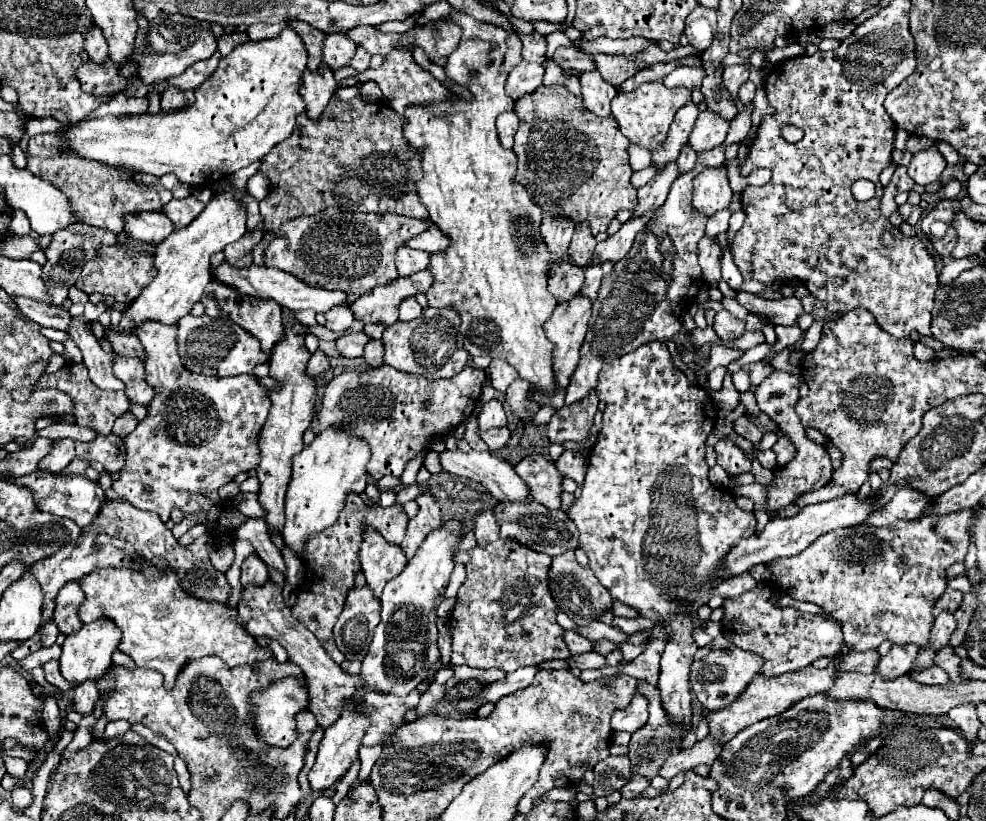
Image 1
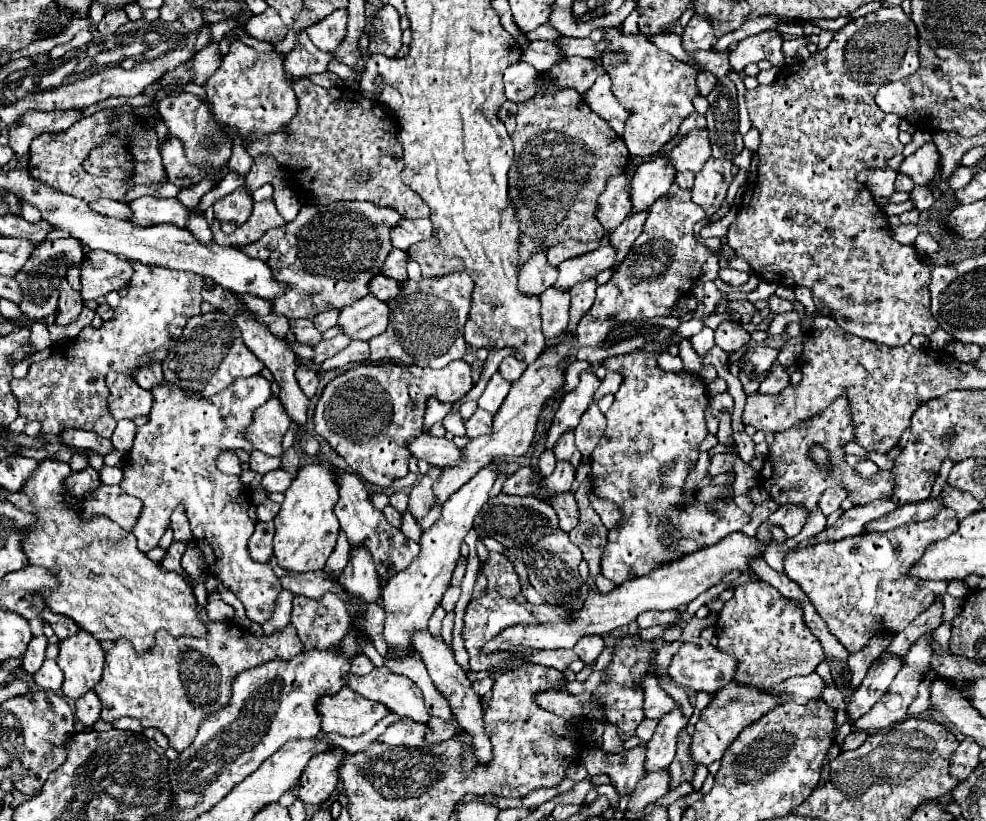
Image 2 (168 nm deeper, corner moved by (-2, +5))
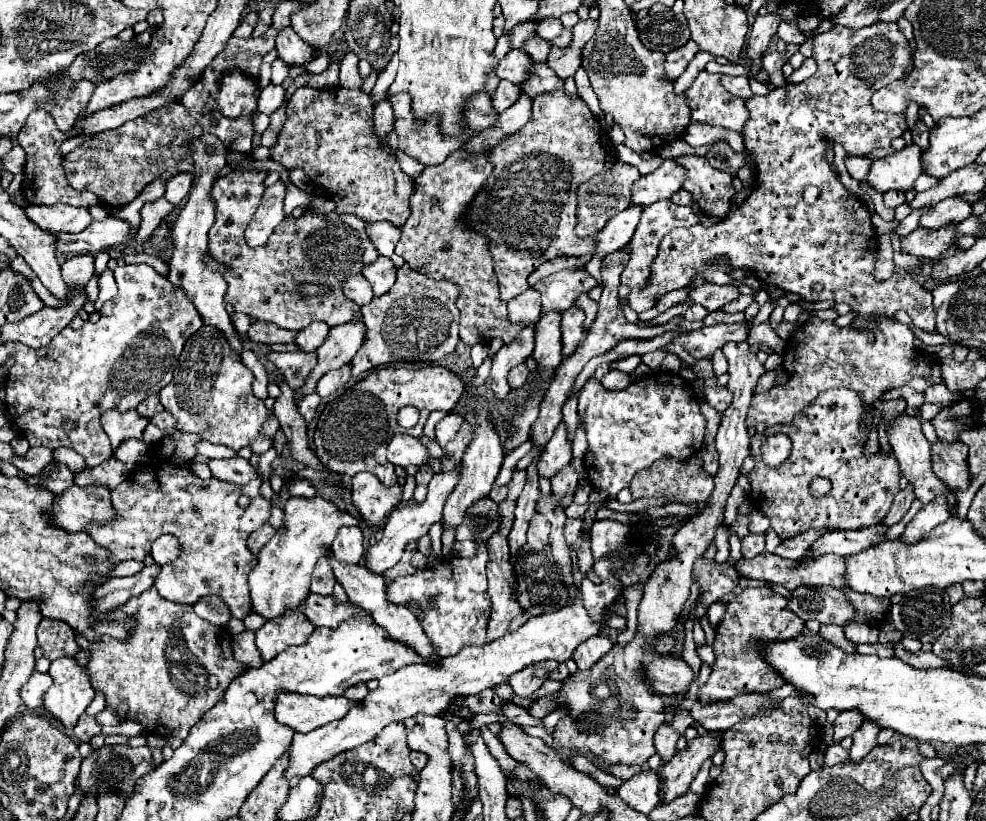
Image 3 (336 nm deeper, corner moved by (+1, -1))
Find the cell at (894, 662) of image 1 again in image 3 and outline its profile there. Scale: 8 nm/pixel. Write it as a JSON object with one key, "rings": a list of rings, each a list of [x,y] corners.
{"rings":[[[858,709],[842,711],[834,721],[834,743],[840,743],[844,737],[852,735],[862,723],[864,723],[864,715]]]}

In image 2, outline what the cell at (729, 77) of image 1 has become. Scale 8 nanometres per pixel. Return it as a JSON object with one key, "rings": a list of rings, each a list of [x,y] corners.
{"rings":[[[773,29],[761,31],[757,35],[751,35],[739,41],[737,49],[729,53],[733,71],[741,73],[749,63],[757,63],[759,59],[777,59],[777,67],[783,67],[785,57],[781,53],[781,43],[783,43],[783,37]]]}

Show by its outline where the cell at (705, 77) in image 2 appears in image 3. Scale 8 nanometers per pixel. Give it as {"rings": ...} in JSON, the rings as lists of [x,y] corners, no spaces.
{"rings":[[[702,71],[688,93],[688,105],[692,109],[692,121],[718,125],[724,129],[740,131],[748,119],[744,99],[728,93],[720,85],[720,75]]]}

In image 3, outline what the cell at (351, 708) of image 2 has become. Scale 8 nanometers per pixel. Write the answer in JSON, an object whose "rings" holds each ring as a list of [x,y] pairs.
{"rings":[[[282,693],[276,701],[276,719],[284,725],[292,725],[298,733],[308,733],[330,721],[342,719],[352,701],[346,697],[314,697],[298,693]]]}

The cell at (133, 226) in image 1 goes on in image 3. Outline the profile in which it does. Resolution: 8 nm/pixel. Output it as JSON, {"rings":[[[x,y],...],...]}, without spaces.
{"rings":[[[26,205],[28,217],[44,231],[64,231],[64,233],[78,233],[92,223],[92,215],[84,207],[70,207],[70,205]]]}

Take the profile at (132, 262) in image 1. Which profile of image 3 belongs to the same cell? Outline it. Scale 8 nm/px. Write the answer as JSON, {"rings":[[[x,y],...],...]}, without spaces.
{"rings":[[[72,291],[68,297],[68,303],[64,307],[44,307],[38,313],[26,317],[18,323],[4,325],[2,341],[20,341],[28,347],[40,349],[52,341],[54,335],[58,335],[68,323],[84,309],[86,305],[86,293],[84,291]]]}

